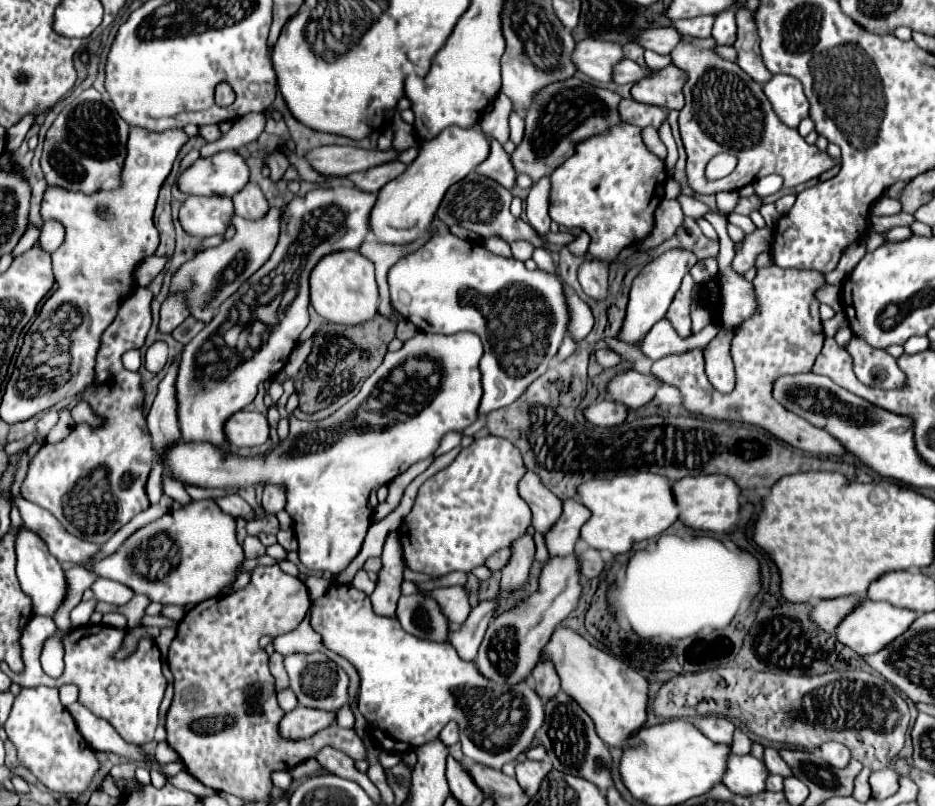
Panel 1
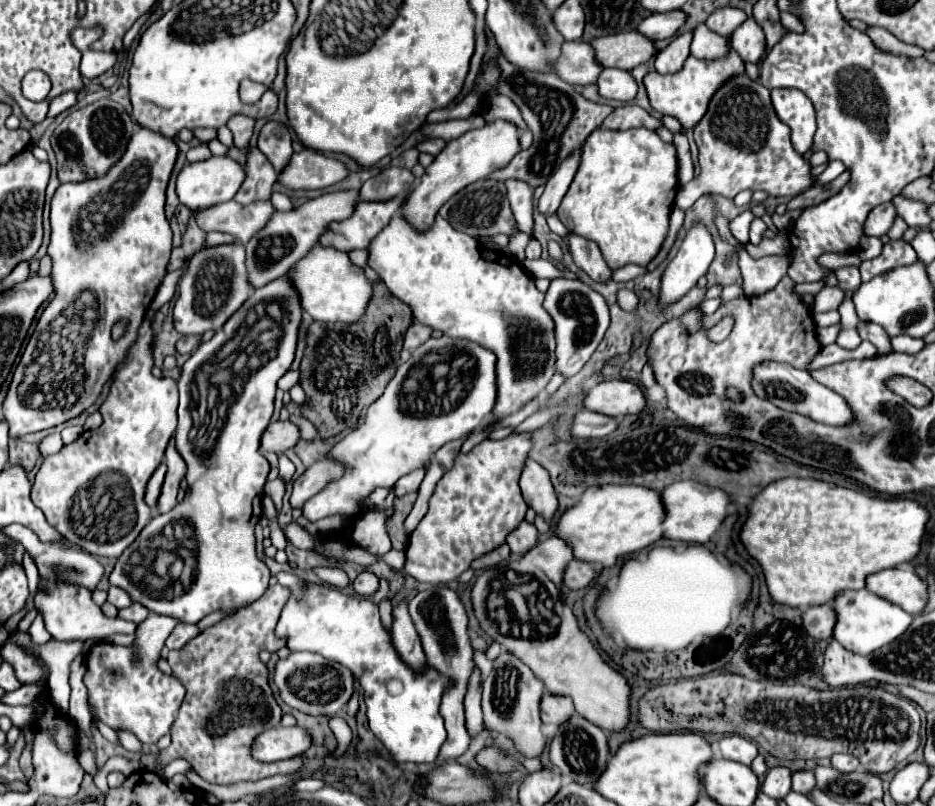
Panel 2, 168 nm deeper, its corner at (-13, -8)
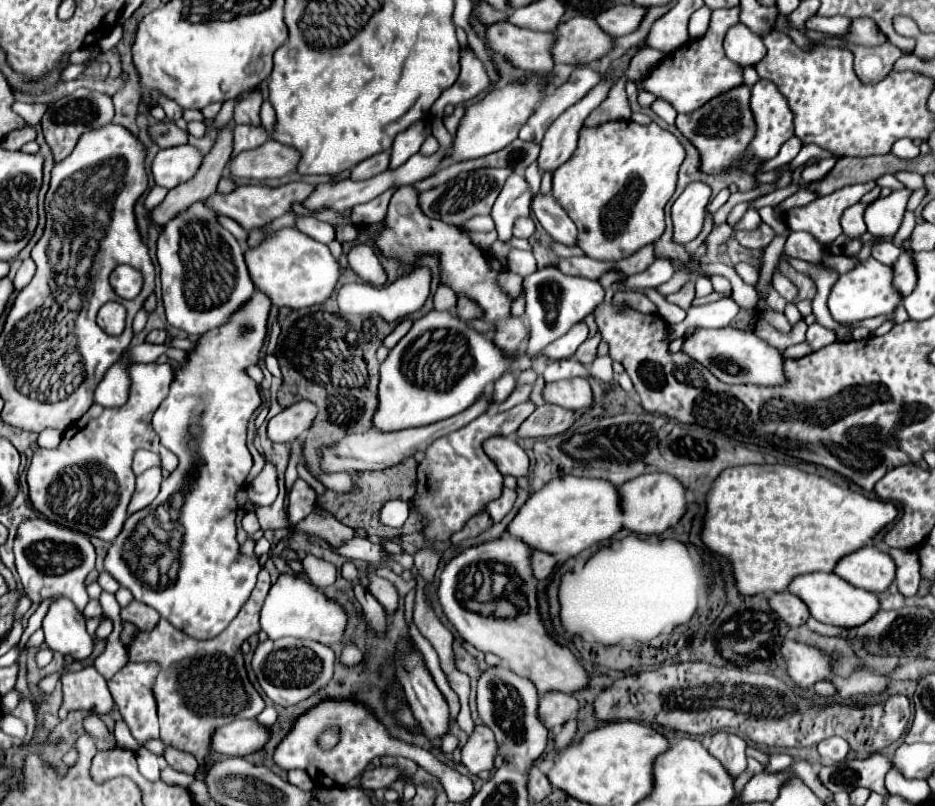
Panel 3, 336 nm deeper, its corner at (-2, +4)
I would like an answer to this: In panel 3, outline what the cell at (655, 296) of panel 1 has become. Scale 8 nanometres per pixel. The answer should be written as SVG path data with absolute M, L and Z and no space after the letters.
M703 181L687 185L685 191L677 197L677 201L671 207L675 243L689 243L699 235L709 199L711 199L711 187Z

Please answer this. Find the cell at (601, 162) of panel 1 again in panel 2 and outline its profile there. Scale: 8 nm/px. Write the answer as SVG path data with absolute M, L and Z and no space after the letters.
M598 129L590 135L582 147L580 167L576 177L562 199L558 209L560 221L568 227L570 233L588 237L598 243L606 263L610 269L624 267L626 263L648 265L660 251L666 235L668 235L668 217L674 207L674 197L678 189L678 161L676 149L670 143L664 143L656 131L650 129L626 129L626 131L610 131Z

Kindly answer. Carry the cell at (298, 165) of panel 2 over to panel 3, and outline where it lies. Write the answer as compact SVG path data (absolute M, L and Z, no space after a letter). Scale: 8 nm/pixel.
M273 139L255 147L251 151L243 151L229 159L227 169L235 179L271 179L283 177L293 171L299 163L299 153L287 145L281 145Z

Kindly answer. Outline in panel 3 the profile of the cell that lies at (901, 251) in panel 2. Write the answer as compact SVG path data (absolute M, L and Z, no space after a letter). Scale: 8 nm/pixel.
M879 241L871 247L871 255L885 265L893 265L897 261L897 257L901 255L901 251L891 241Z

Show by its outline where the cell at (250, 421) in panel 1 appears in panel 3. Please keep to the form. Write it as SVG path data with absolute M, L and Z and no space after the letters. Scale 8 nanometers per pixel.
M303 399L283 409L277 417L273 417L269 421L267 435L275 443L291 443L311 427L311 423L315 421L315 415L317 415L315 403Z

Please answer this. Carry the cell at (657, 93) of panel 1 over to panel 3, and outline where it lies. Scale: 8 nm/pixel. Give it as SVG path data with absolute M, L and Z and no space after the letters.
M741 7L713 11L711 25L701 39L689 41L683 47L679 47L677 51L673 51L671 55L667 55L649 73L649 77L645 81L639 81L637 85L651 91L653 95L669 101L677 109L677 113L691 113L691 111L703 107L703 103L711 101L715 95L721 95L721 91L739 87L743 83L743 69L739 65L731 63L731 59L727 59L727 55L723 51L725 33L729 31L729 27L739 23L739 13L741 13Z

